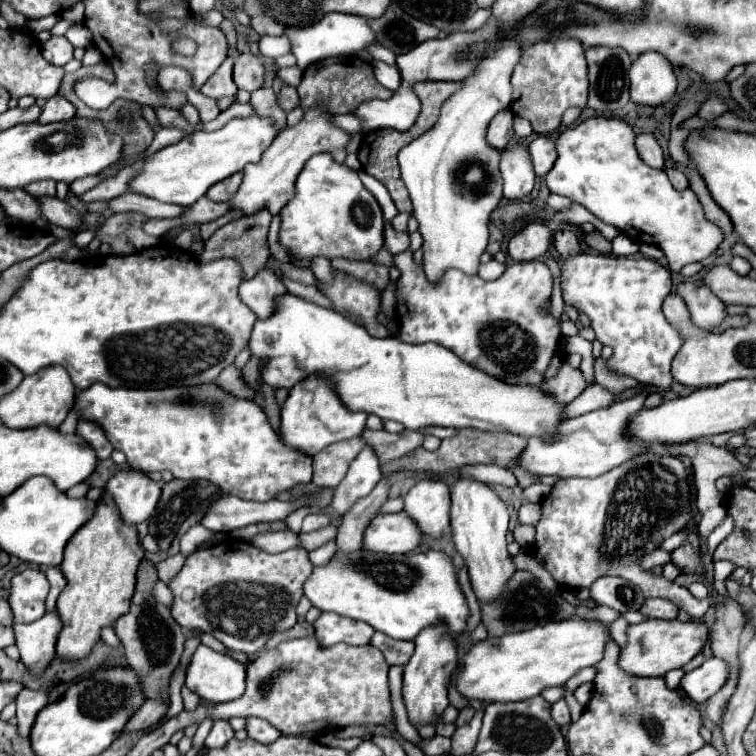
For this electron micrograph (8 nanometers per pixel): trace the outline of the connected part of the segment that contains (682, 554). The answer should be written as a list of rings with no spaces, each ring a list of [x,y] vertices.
[[[689,529],[689,537],[687,541],[675,549],[671,553],[671,559],[673,563],[683,571],[683,573],[695,573],[695,565],[703,565],[701,561],[701,541],[699,541],[699,535],[695,531]]]

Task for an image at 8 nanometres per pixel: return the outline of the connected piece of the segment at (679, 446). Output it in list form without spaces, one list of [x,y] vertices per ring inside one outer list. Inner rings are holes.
[[[687,441],[687,443],[673,443],[673,445],[663,445],[665,451],[669,455],[685,455],[691,459],[693,463],[693,475],[695,475],[695,485],[697,485],[697,509],[701,513],[701,521],[697,523],[699,535],[701,537],[709,537],[709,533],[723,523],[727,508],[724,506],[723,498],[716,498],[717,487],[716,481],[719,477],[727,475],[733,481],[741,481],[741,477],[737,473],[743,471],[743,465],[731,455],[731,451],[727,447],[715,447],[711,443],[703,443],[703,441]]]

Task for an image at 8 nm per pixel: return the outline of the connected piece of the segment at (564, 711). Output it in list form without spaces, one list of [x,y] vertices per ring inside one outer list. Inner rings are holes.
[[[559,699],[553,707],[551,707],[551,717],[553,717],[553,721],[557,723],[557,725],[567,725],[567,723],[571,723],[571,717],[569,717],[569,707],[567,707],[567,703],[565,703],[565,699]]]

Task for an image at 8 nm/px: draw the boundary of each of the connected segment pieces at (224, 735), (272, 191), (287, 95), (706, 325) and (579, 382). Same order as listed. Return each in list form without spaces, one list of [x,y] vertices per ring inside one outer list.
[[[215,719],[209,737],[205,739],[205,747],[213,749],[213,747],[223,747],[229,739],[233,739],[233,729],[229,725],[229,721],[225,719]]]
[[[315,105],[305,109],[303,119],[295,127],[283,129],[271,147],[263,153],[261,161],[255,165],[249,165],[243,169],[243,183],[237,191],[237,195],[231,199],[235,209],[241,209],[245,215],[251,215],[255,211],[267,209],[269,213],[279,213],[281,207],[293,199],[293,185],[297,179],[297,173],[303,169],[307,159],[315,153],[331,153],[331,157],[337,163],[345,163],[347,157],[347,145],[349,145],[349,133],[333,125],[333,115],[325,105]]]
[[[283,87],[281,93],[279,93],[279,97],[277,97],[277,101],[281,103],[281,107],[283,107],[285,111],[291,111],[291,109],[299,103],[299,99],[297,99],[297,89],[295,89],[295,87]]]
[[[687,281],[687,283],[681,283],[675,293],[685,301],[691,313],[693,325],[703,331],[711,331],[719,327],[727,317],[727,311],[725,311],[727,305],[705,285]]]
[[[563,361],[559,373],[553,379],[545,381],[541,387],[549,393],[555,393],[559,403],[565,405],[571,403],[577,395],[581,395],[589,387],[589,381],[581,373],[581,369],[573,369],[567,361]]]

